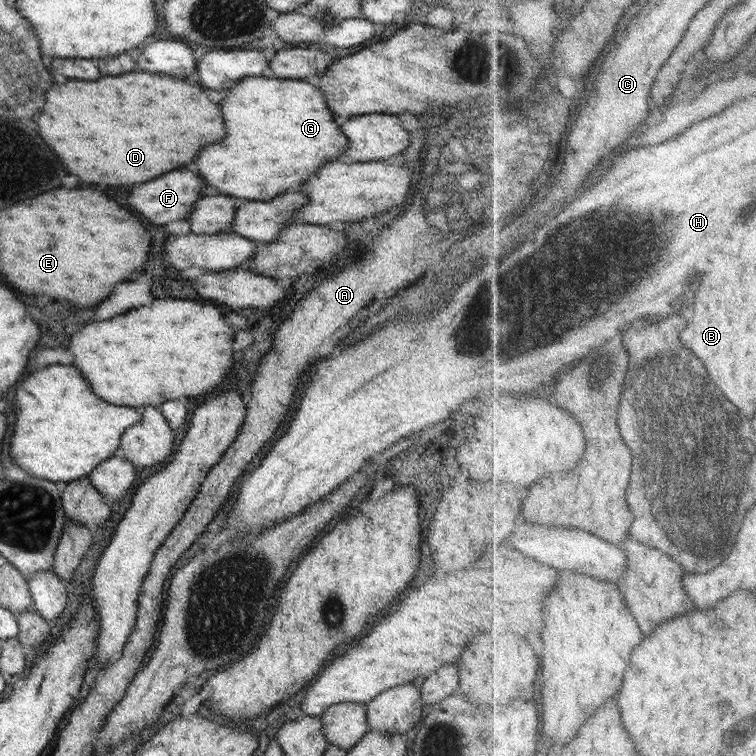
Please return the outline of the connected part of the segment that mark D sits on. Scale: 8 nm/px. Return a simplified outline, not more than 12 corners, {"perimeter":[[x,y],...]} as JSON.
{"perimeter":[[146,72],[44,94],[68,174],[148,182],[226,136],[200,86]]}

